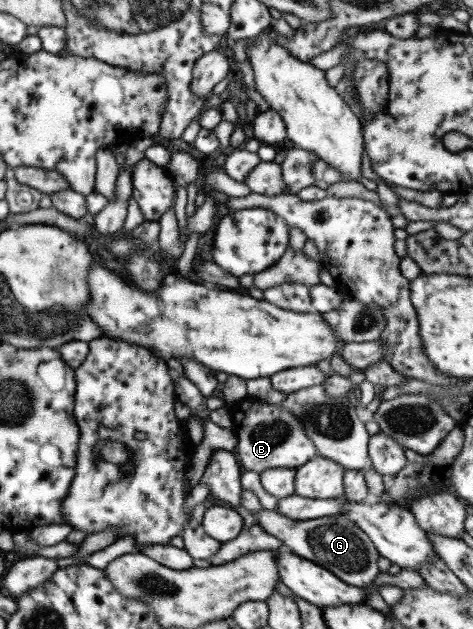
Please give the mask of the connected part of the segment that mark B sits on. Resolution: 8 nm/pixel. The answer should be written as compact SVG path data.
M243 401L239 407L241 409L233 417L235 432L232 453L242 471L249 470L259 474L265 470L295 469L316 457L315 447L303 434L299 420L287 414L279 405L264 401L261 405L247 405L247 401Z

